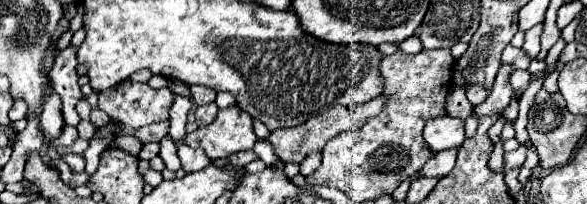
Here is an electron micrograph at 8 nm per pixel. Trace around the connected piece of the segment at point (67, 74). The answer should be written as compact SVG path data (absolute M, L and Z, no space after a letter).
M72 47L64 49L58 53L54 67L50 71L50 79L54 85L54 91L62 97L64 101L64 117L66 117L66 125L78 125L80 117L76 113L76 103L84 97L82 87L78 83L78 73L76 73L76 51Z

